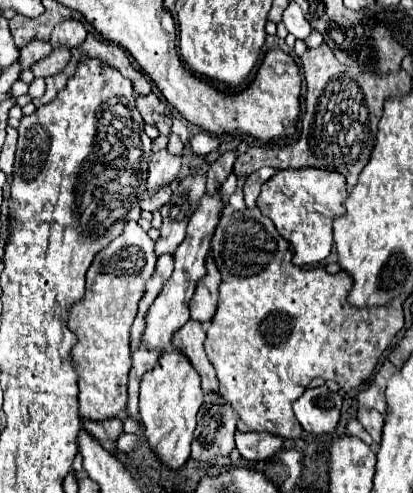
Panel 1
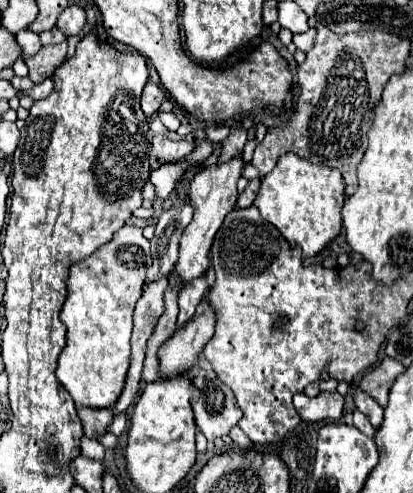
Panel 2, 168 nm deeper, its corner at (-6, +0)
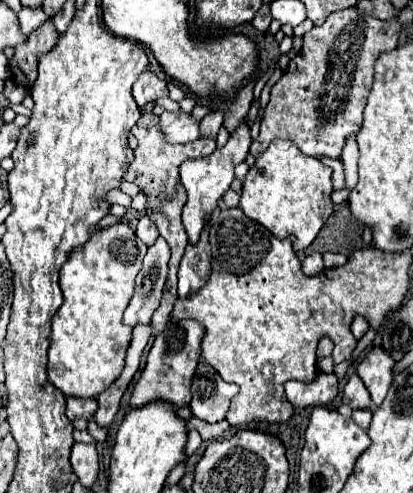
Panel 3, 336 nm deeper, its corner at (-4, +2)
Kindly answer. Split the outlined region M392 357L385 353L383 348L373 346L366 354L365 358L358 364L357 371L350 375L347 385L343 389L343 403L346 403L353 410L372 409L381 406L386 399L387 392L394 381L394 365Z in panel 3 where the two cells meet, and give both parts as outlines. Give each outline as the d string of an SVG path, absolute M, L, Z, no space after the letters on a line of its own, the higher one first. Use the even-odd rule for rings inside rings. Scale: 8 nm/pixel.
M373 346L356 367L356 374L369 391L375 407L381 406L391 384L393 384L394 375L396 375L394 373L395 364L396 361L393 361L383 348Z
M356 372L351 374L343 389L343 403L346 403L353 410L375 408L374 403L364 383L360 381Z

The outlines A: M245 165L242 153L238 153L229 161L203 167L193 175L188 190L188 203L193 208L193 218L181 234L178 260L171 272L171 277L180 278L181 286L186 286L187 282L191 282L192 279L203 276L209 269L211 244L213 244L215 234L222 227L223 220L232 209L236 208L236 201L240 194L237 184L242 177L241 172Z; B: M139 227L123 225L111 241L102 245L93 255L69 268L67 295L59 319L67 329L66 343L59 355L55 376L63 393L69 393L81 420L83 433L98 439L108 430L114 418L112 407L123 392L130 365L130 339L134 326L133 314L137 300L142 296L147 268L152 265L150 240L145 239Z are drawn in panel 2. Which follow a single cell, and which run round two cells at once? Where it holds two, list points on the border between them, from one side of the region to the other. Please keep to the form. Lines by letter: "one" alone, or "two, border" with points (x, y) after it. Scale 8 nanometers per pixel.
A: one
B: two, border (111, 408), (105, 406), (95, 409), (85, 406), (76, 409)

